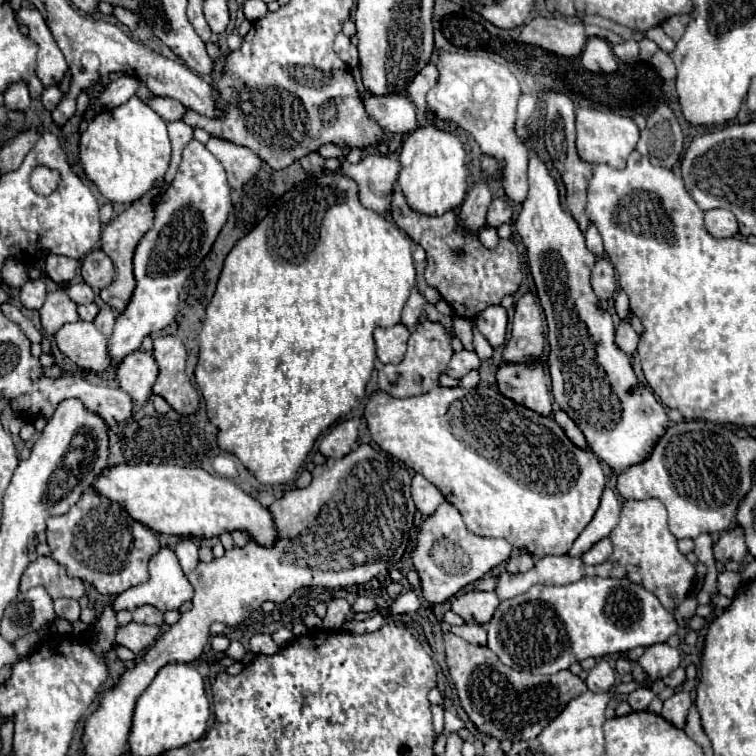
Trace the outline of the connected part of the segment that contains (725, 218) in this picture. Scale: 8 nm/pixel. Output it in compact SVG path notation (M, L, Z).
M711 209L711 211L705 211L705 227L717 239L739 235L737 219L727 209Z

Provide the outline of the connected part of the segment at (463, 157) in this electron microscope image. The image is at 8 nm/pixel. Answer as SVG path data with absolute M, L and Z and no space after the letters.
M435 125L417 127L407 135L399 161L403 165L399 173L399 187L415 211L425 215L443 215L463 203L469 177L467 153L453 133L441 131Z

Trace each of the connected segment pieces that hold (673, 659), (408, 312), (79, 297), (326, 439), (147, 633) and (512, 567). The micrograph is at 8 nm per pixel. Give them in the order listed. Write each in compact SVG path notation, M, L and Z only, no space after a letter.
M655 643L645 649L645 653L639 657L639 665L643 671L653 679L663 679L667 673L677 669L681 663L679 649L667 645L667 643Z
M413 287L411 295L409 295L407 303L405 303L405 309L403 309L403 315L401 315L401 323L407 325L409 329L413 329L419 323L419 319L423 315L423 309L425 309L425 299L423 299L421 291L417 287Z
M69 283L65 287L65 291L67 291L69 299L75 301L77 305L81 305L81 303L93 303L93 299L95 299L95 293L93 293L93 289L87 283L75 283L75 285Z
M345 419L337 423L327 435L323 435L319 443L319 453L335 459L345 457L357 441L357 427L359 427L357 419Z
M131 621L127 627L117 629L117 643L131 649L135 655L141 655L157 641L159 633L161 633L159 627L139 625L139 623Z
M515 553L509 561L507 561L507 571L509 573L519 573L519 571L527 571L535 565L533 557L529 553Z

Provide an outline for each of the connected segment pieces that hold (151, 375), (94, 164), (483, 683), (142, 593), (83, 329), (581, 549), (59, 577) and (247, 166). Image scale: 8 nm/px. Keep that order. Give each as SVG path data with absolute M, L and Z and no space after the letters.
M141 349L127 355L117 367L117 381L121 389L127 391L137 403L143 403L151 397L151 387L155 385L157 375L159 367L155 357Z
M131 97L121 107L91 119L79 139L79 163L85 175L111 203L131 205L139 201L163 179L169 161L171 141L165 121L139 97Z
M443 633L445 663L449 677L459 695L459 703L469 715L471 723L485 737L509 739L513 743L523 739L535 739L561 711L563 707L587 691L587 685L571 671L559 671L555 675L533 675L525 671L513 671L503 665L491 649L467 643L455 633Z
M161 547L149 561L149 581L135 587L135 589L127 589L127 593L117 595L111 607L113 607L115 613L119 613L123 609L135 611L141 605L153 605L161 611L169 611L169 609L179 609L185 601L191 601L191 599L193 599L193 585L189 583L187 575L183 573L175 551Z
M67 323L55 333L55 341L61 353L81 369L101 373L109 367L107 337L93 323Z
M611 489L603 491L601 497L601 505L593 517L593 521L583 529L583 533L575 539L569 555L571 557L581 557L585 551L589 551L597 541L609 537L611 529L619 523L619 511L621 511L621 503L617 501L615 493Z
M51 555L37 557L37 561L29 563L29 567L21 577L21 591L27 591L37 585L43 585L49 591L51 599L59 597L81 599L85 595L83 581L71 579L67 575L67 569L61 563L57 563Z
M211 137L205 147L223 163L225 173L227 173L227 181L233 189L239 189L261 167L261 159L255 153L251 153L251 149L235 145L231 141Z

